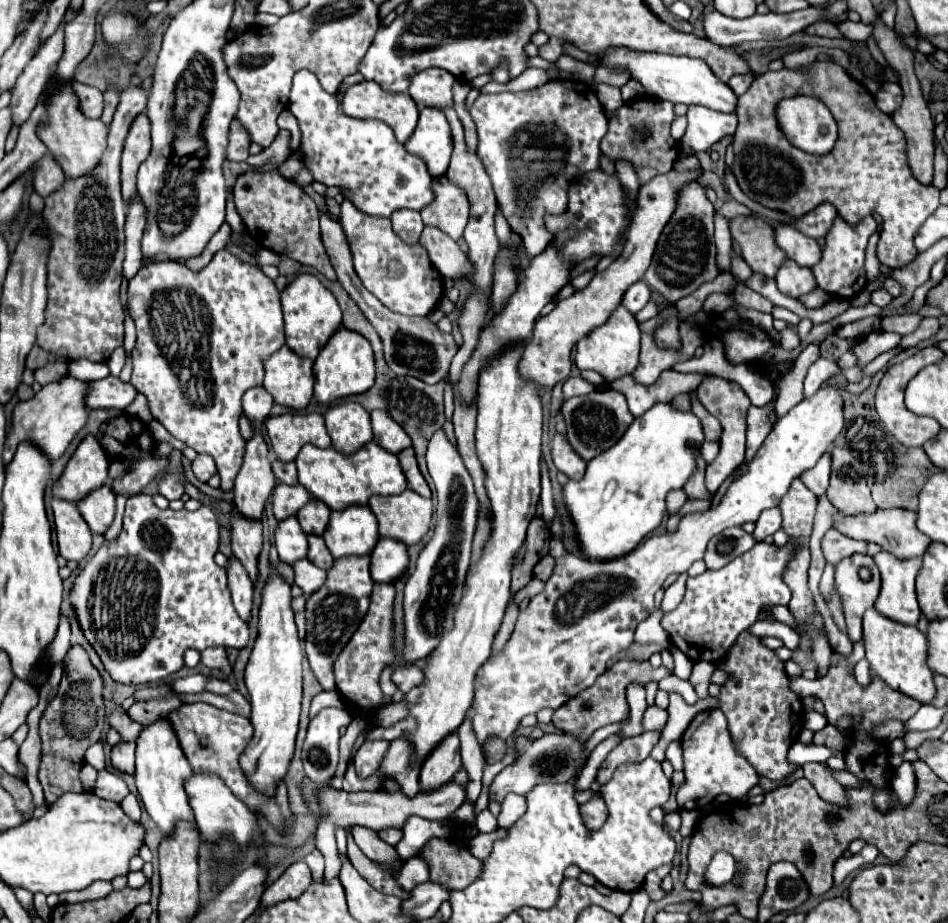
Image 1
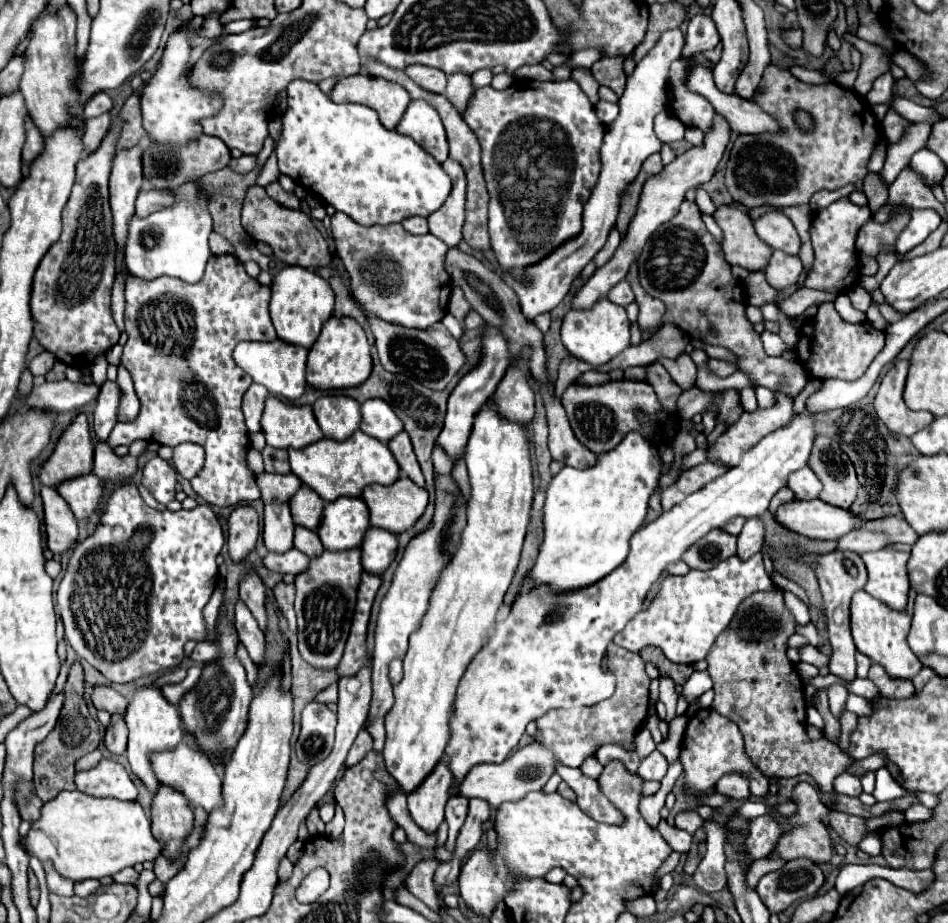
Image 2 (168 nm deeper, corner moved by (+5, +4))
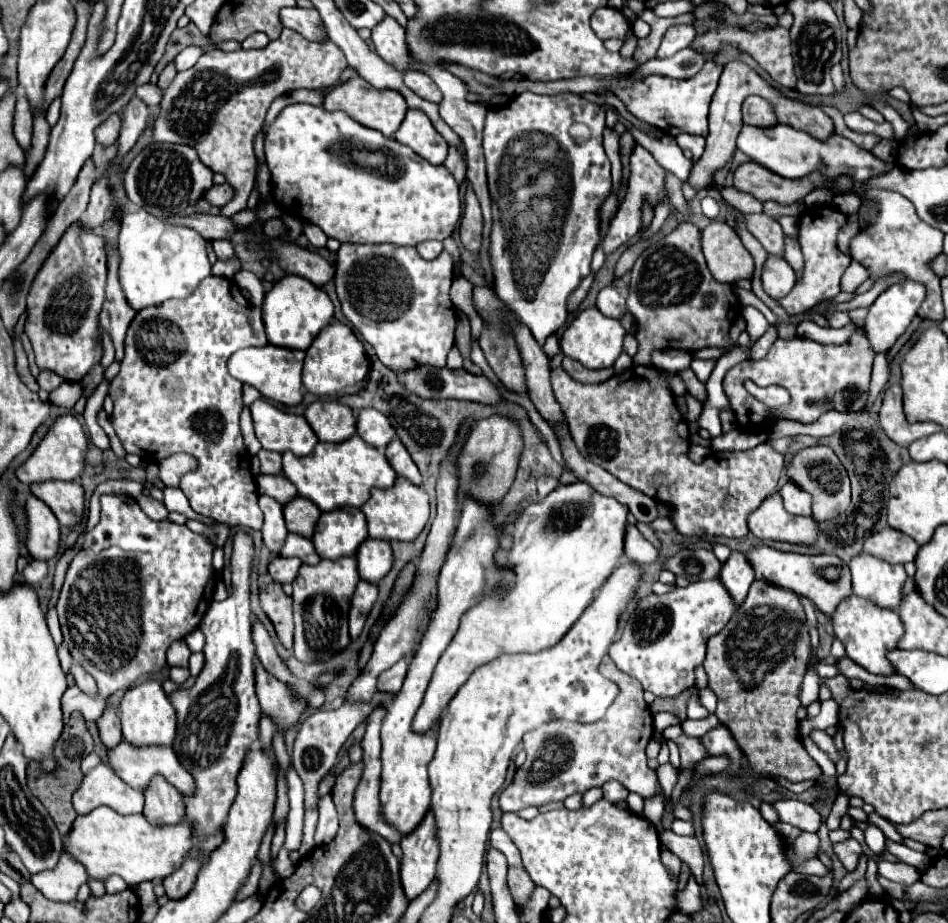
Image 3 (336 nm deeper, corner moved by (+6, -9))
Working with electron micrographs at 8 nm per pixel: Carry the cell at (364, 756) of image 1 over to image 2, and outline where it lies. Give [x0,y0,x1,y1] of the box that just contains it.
[345,730,373,766]

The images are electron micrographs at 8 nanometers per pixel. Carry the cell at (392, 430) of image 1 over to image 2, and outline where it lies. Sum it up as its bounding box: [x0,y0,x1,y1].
[361,398,403,442]

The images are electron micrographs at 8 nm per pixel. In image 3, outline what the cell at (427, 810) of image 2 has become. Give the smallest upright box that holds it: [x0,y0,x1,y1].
[400,813,438,901]

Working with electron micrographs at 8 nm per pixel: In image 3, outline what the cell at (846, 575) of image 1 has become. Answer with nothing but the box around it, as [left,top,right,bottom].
[744,545,852,615]

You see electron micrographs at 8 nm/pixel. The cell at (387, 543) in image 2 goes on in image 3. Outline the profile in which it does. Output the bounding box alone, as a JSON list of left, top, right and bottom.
[356,539,392,583]

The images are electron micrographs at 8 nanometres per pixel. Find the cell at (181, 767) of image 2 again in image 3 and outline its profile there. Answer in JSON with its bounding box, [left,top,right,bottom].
[108,741,194,795]

